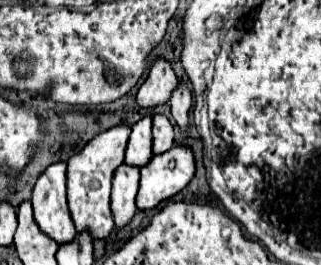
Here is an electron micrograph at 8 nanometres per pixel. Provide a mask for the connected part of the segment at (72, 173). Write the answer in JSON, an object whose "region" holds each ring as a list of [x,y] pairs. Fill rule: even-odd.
{"region":[[[118,125],[112,127],[100,135],[96,135],[78,155],[68,159],[68,205],[70,205],[70,215],[76,225],[76,231],[90,231],[92,239],[108,239],[112,233],[114,221],[110,213],[110,183],[114,177],[114,171],[122,165],[124,161],[124,151],[128,143],[130,127],[128,125]]]}

